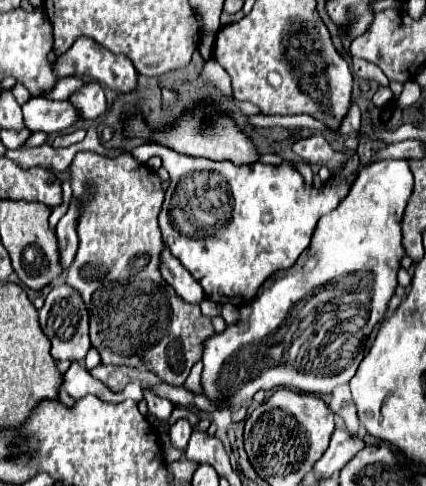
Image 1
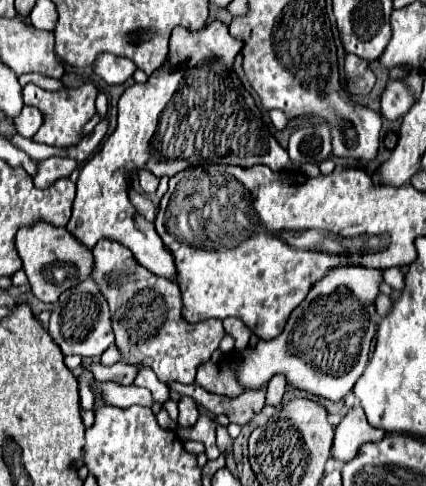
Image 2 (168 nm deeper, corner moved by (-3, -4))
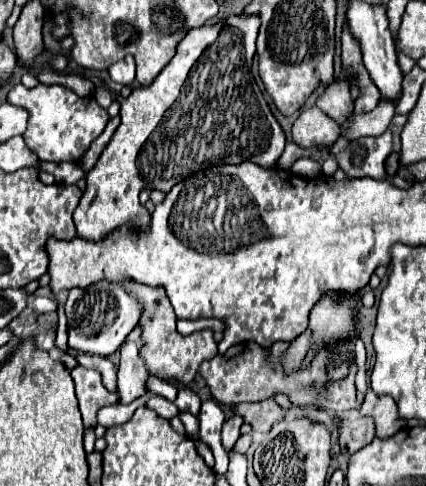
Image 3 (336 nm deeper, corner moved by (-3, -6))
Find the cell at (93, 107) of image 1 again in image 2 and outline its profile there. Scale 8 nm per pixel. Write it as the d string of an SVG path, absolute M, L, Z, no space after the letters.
M27 84L23 88L23 102L33 102L35 108L39 110L49 110L49 120L43 122L43 128L47 132L41 132L33 136L35 142L39 144L49 144L49 146L75 146L83 138L83 126L95 116L95 98L97 98L97 88L93 84L85 84L81 88L61 88L57 92L47 92L35 84Z

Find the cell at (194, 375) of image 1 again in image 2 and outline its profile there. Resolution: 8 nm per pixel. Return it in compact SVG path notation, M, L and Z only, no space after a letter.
M229 354L227 358L219 360L219 362L205 362L197 368L197 384L201 384L205 390L227 396L227 398L235 398L239 394L245 392L245 388L237 382L235 376L235 354Z

